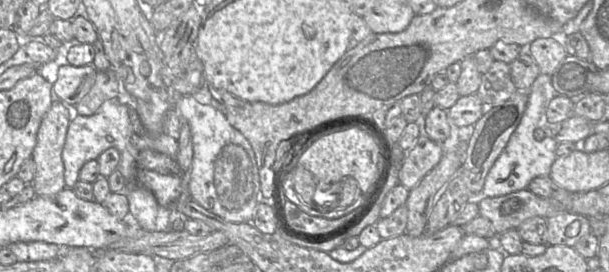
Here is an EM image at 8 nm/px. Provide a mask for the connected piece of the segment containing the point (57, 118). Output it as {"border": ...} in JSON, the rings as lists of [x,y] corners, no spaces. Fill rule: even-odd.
{"border":[[[55,99],[41,121],[32,158],[36,172],[32,181],[36,196],[51,196],[64,189],[62,152],[70,124],[68,106]]]}

